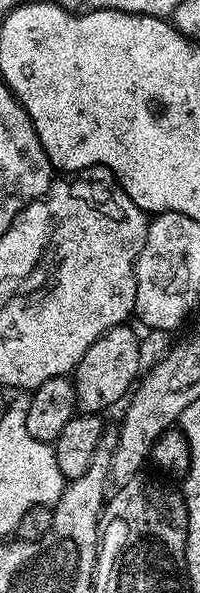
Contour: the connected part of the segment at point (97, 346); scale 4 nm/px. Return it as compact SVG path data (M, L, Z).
M129 325L113 327L103 333L90 345L87 353L83 353L71 375L78 412L95 415L105 413L108 407L115 406L117 402L120 404L138 382L142 371L141 343Z

